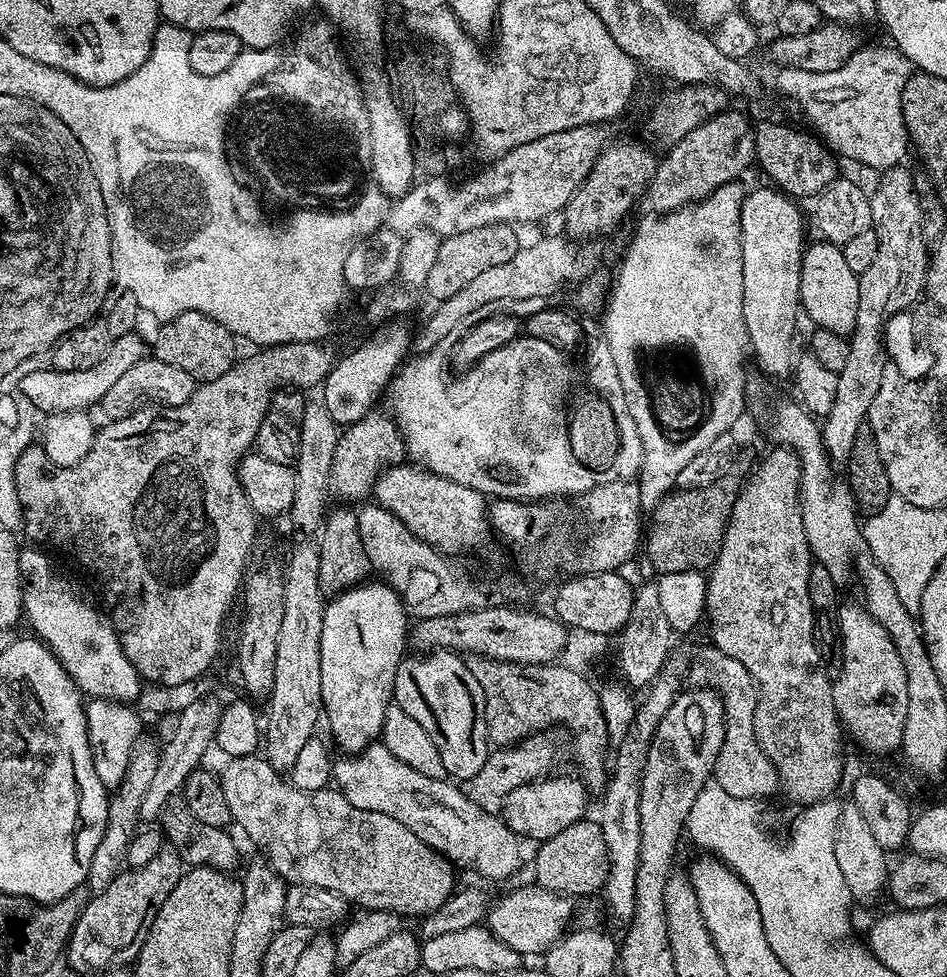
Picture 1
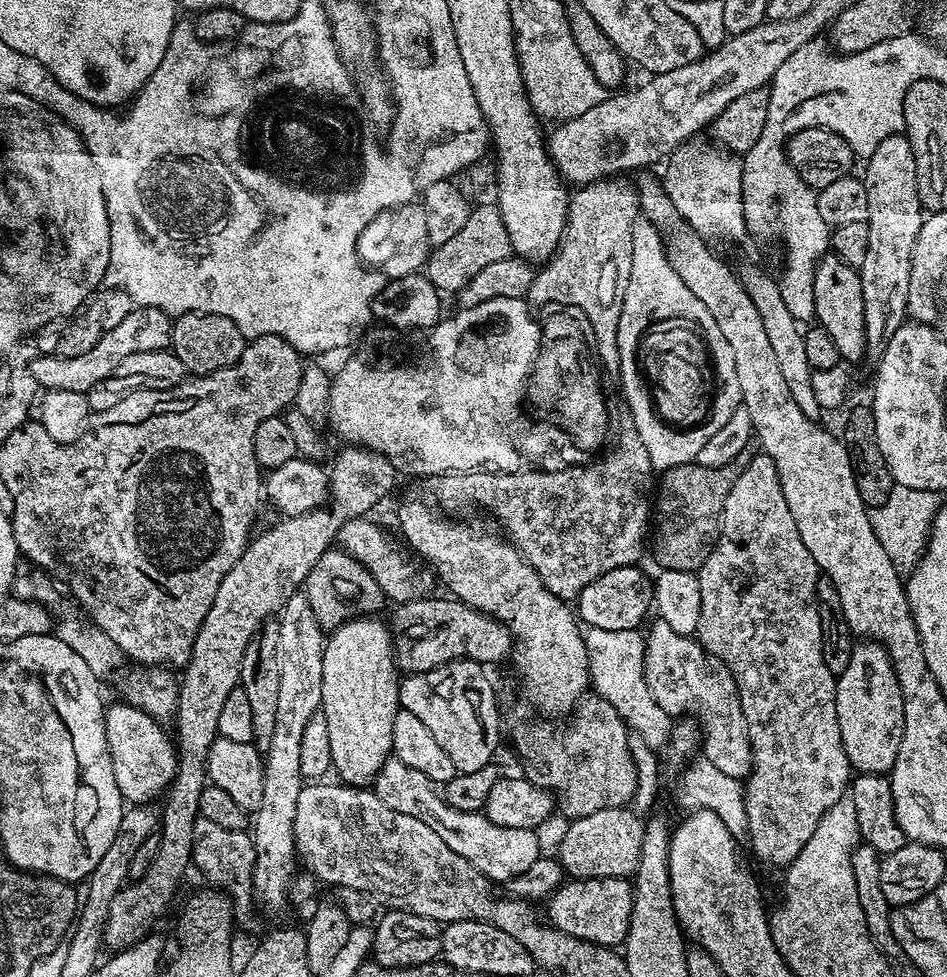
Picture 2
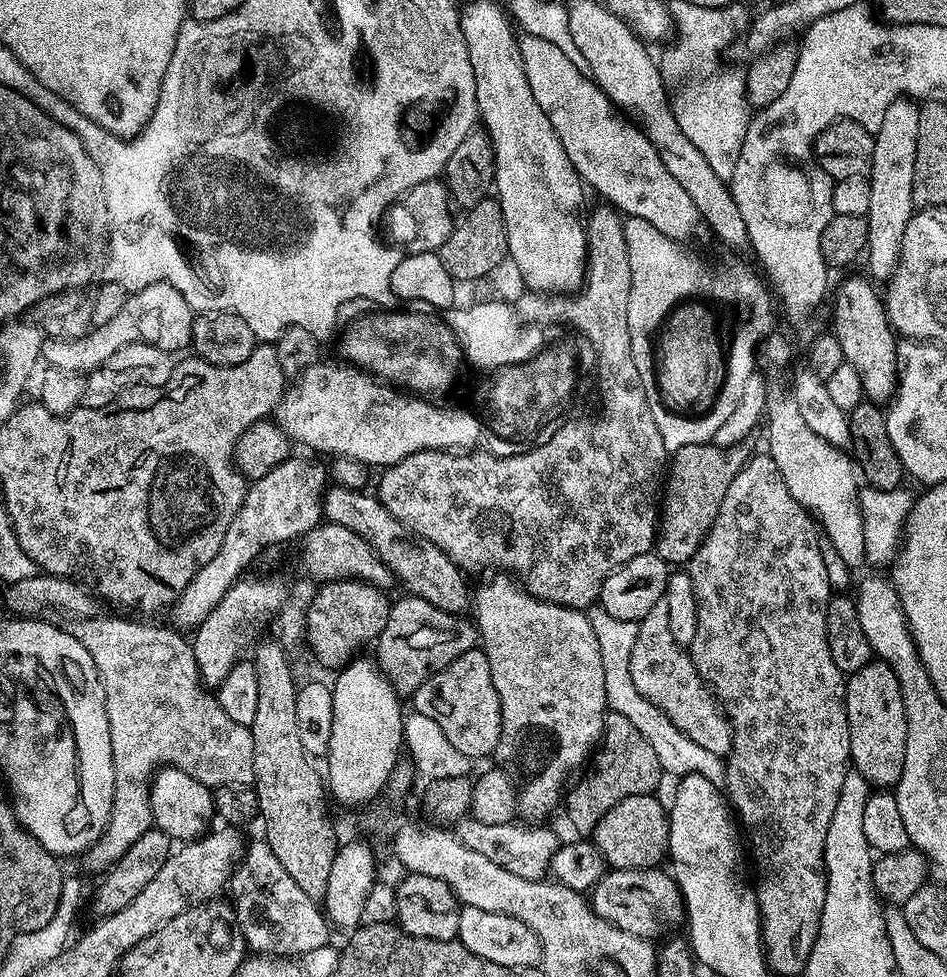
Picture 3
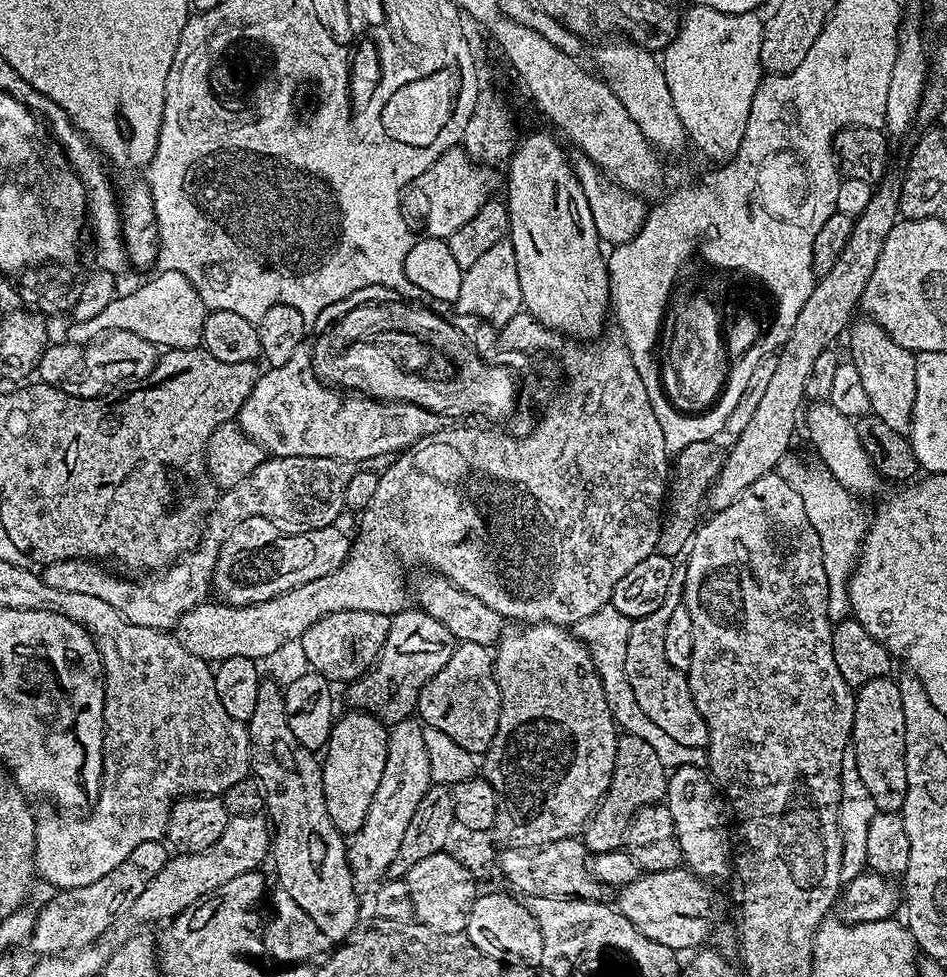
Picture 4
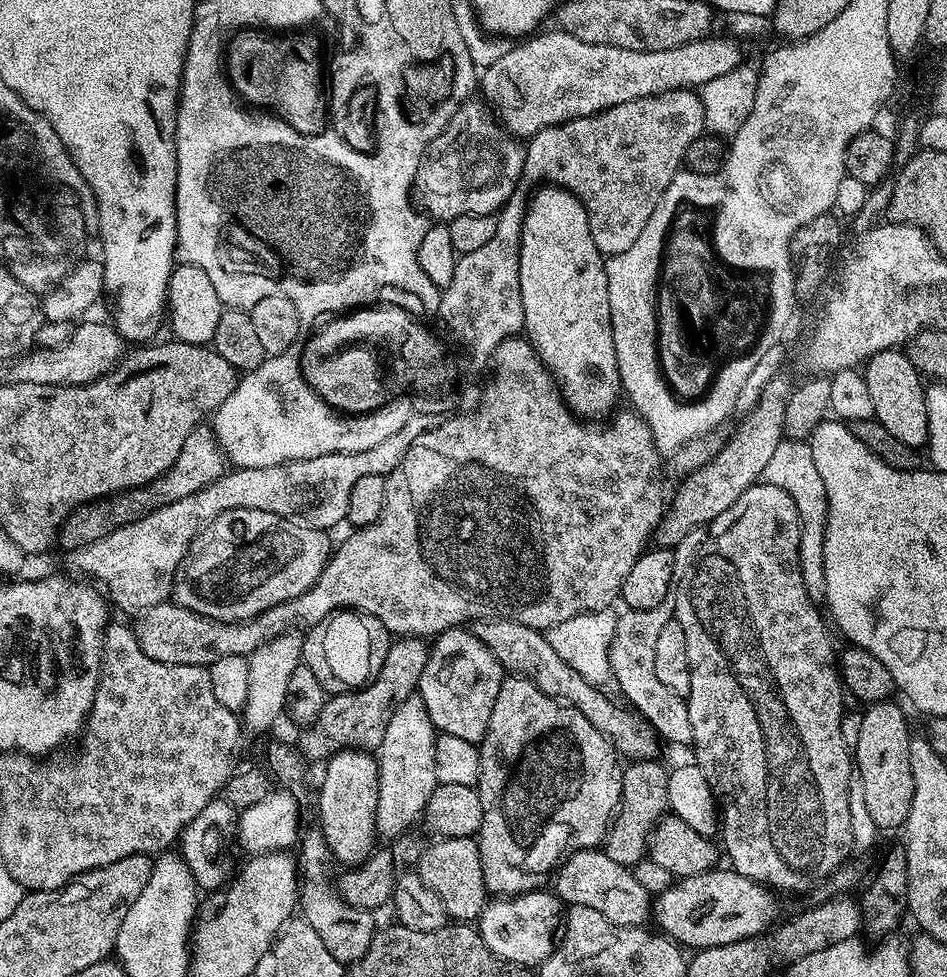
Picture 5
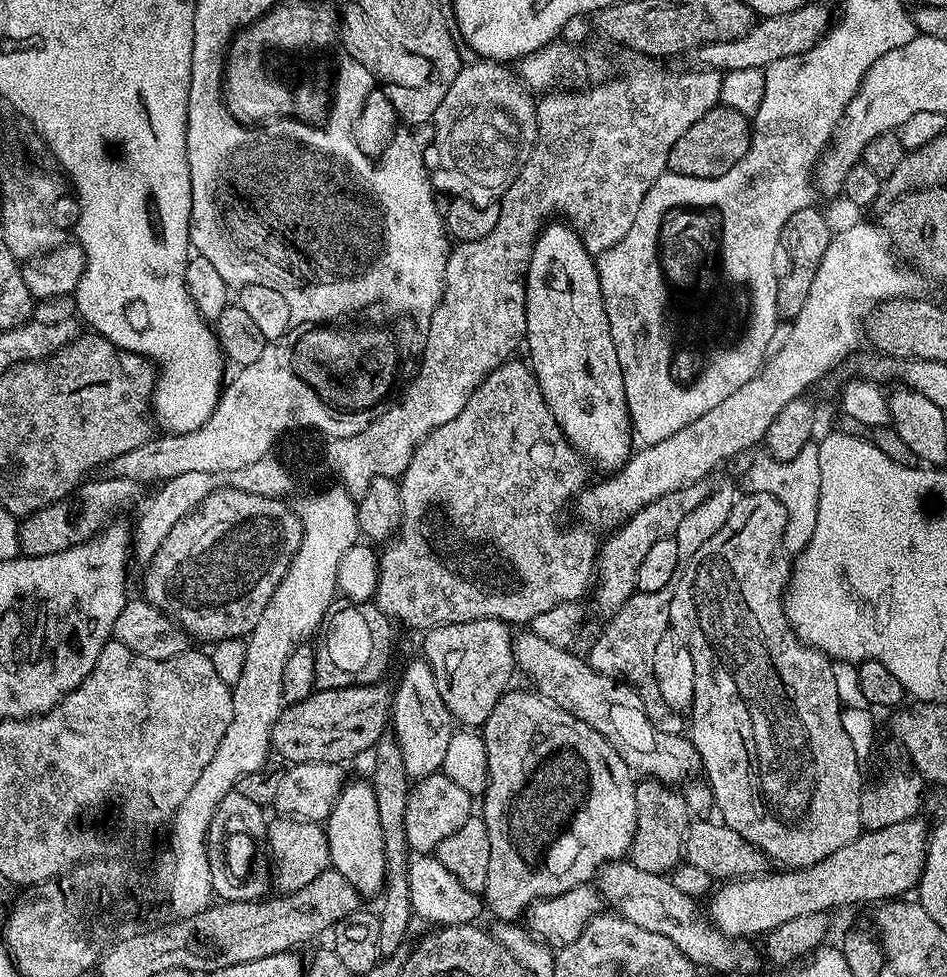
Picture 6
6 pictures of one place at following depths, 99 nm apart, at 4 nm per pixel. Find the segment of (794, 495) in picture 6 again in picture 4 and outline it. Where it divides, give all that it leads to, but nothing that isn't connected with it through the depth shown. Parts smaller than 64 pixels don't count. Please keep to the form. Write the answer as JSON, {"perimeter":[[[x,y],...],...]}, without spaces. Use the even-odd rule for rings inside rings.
{"perimeter":[[[794,454],[784,456],[779,462],[777,471],[784,480],[794,486],[798,494],[801,494],[806,518],[809,519],[810,526],[822,542],[823,565],[826,568],[828,584],[827,616],[829,621],[837,624],[849,619],[851,615],[848,579],[852,576],[856,561],[860,557],[860,549],[852,542],[854,514],[852,514],[852,508],[848,506],[848,498],[852,493],[846,491],[845,488],[835,488],[827,471],[820,470],[820,473],[811,473],[807,466],[800,463],[794,456]]]}

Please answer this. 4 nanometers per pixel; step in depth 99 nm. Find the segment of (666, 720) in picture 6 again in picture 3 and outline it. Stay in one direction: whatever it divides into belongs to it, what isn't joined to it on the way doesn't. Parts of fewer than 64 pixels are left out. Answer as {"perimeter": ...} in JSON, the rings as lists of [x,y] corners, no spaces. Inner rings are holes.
{"perimeter":[[[663,603],[654,606],[650,614],[646,614],[637,623],[638,638],[634,642],[634,650],[630,654],[630,678],[634,678],[634,686],[642,698],[646,698],[655,708],[662,710],[682,734],[694,738],[698,746],[705,750],[710,750],[710,754],[724,758],[727,757],[728,751],[732,748],[732,725],[728,722],[728,717],[722,711],[715,695],[710,691],[704,679],[696,675],[696,668],[692,664],[692,657],[679,644],[674,642],[674,636],[670,634],[670,618],[666,614]]]}

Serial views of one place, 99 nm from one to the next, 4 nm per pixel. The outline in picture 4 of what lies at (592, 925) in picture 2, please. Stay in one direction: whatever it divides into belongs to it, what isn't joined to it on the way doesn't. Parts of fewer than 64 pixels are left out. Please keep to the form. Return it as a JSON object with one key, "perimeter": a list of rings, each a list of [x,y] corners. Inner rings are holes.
{"perimeter":[[[684,866],[661,872],[644,872],[636,881],[619,889],[618,911],[638,931],[646,934],[646,938],[662,942],[662,946],[671,948],[677,954],[683,953],[683,948],[696,950],[724,916],[724,904],[708,884],[711,883],[707,879]]]}

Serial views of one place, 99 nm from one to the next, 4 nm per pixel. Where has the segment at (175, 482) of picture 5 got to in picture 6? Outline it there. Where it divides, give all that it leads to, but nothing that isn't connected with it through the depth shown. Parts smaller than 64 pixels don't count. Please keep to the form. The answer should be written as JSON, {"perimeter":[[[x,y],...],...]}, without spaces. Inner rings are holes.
{"perimeter":[[[111,476],[104,480],[88,478],[71,496],[64,496],[42,510],[23,517],[19,521],[20,552],[25,556],[45,556],[58,554],[62,550],[70,550],[70,546],[78,546],[117,519],[116,516],[123,508],[128,508],[142,492],[142,486],[137,480]]]}

